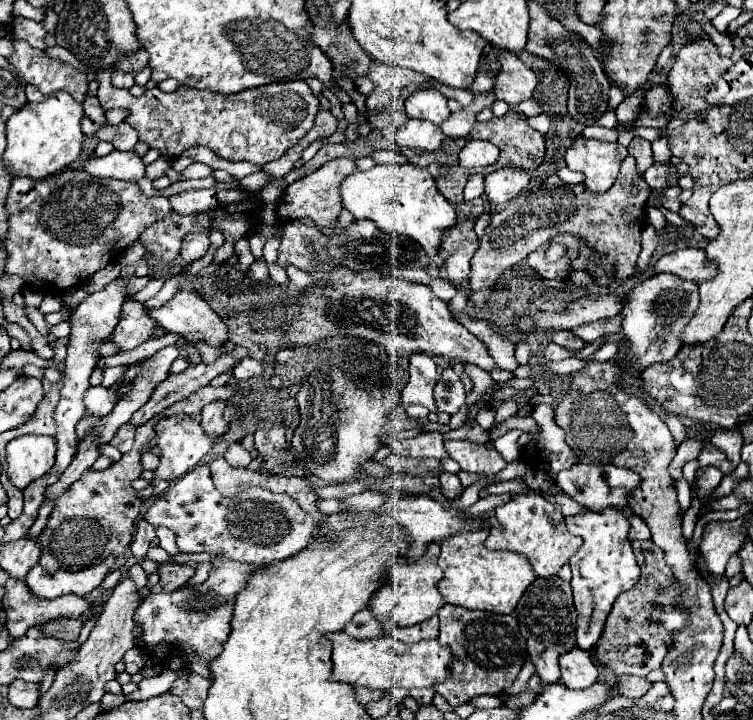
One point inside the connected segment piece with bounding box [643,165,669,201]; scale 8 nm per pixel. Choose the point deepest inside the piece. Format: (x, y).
(656, 176)

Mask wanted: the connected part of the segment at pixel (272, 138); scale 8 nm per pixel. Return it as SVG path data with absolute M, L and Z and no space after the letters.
M113 69L97 71L99 101L103 109L131 109L127 123L139 133L139 141L147 143L151 149L157 149L169 159L179 157L191 147L205 145L223 159L247 161L263 167L277 157L283 157L287 149L299 143L299 139L315 125L320 108L319 99L315 99L305 81L271 83L227 97L185 85L173 93L165 93L155 87L143 97L133 97L127 89L115 89L111 85L112 72Z

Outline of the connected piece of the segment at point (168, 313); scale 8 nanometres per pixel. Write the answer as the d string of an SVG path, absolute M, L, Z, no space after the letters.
M179 291L173 295L171 301L167 301L161 309L157 311L149 311L151 317L161 325L165 327L169 333L177 333L185 339L185 357L191 365L199 365L203 359L201 359L201 351L197 349L197 343L205 343L209 345L211 349L223 349L223 345L227 343L227 325L221 321L221 317L211 311L211 307L207 305L207 301L203 301L201 297L197 297L195 293L185 293L185 291Z

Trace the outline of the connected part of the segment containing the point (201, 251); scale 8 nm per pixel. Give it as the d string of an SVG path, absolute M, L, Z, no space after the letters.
M191 233L183 239L183 247L181 247L181 257L191 265L193 261L199 261L205 257L209 249L209 237L207 233Z

